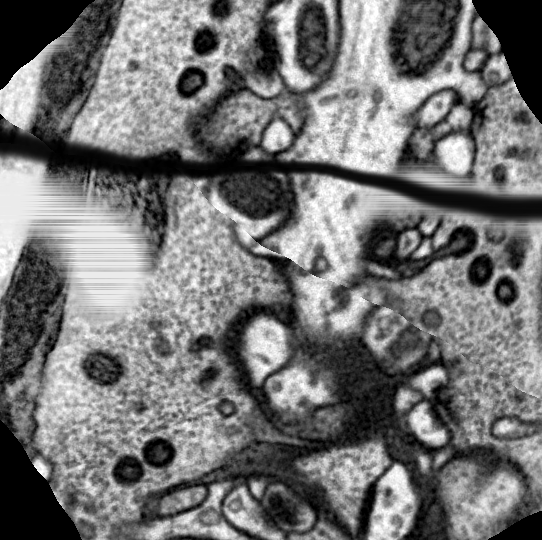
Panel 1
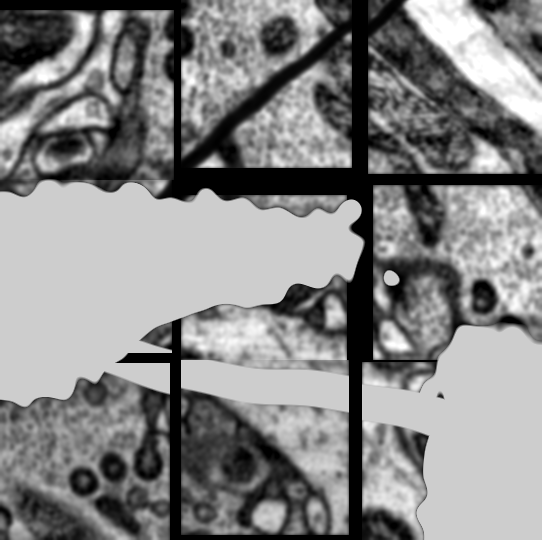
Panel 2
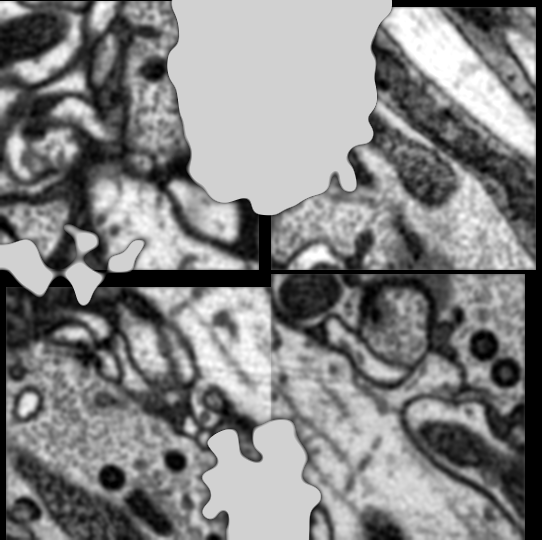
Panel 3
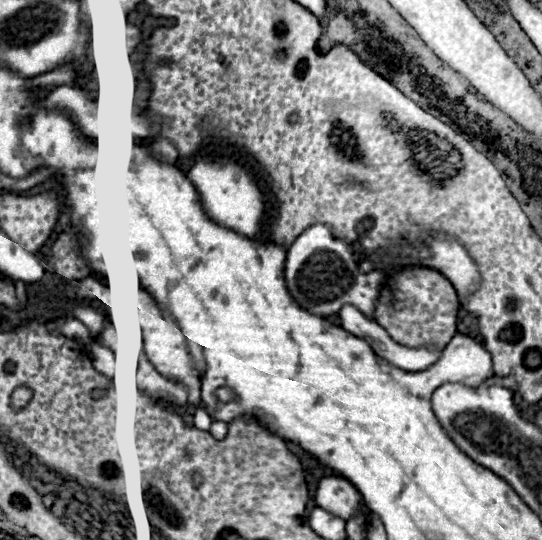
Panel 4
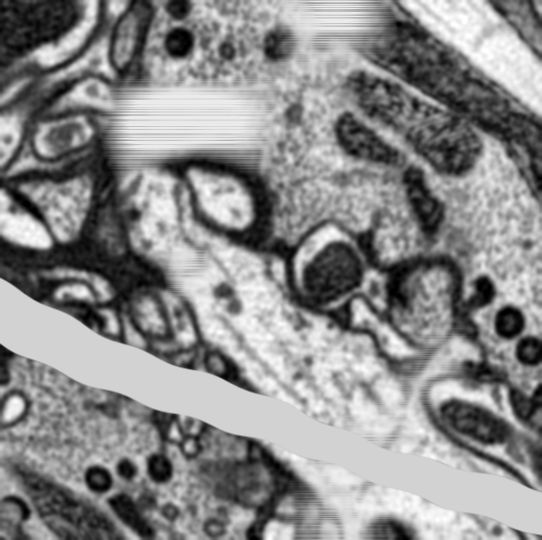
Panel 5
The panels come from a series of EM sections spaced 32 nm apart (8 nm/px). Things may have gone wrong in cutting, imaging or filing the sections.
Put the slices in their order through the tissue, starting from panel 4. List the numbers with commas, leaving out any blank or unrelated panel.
4, 3, 5, 2, 1

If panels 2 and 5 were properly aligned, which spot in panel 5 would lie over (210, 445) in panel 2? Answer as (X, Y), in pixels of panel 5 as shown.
(221, 462)

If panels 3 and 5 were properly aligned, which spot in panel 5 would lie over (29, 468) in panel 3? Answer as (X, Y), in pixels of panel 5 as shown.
(16, 468)

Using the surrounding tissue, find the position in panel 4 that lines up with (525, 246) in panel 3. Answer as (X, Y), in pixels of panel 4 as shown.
(539, 230)

